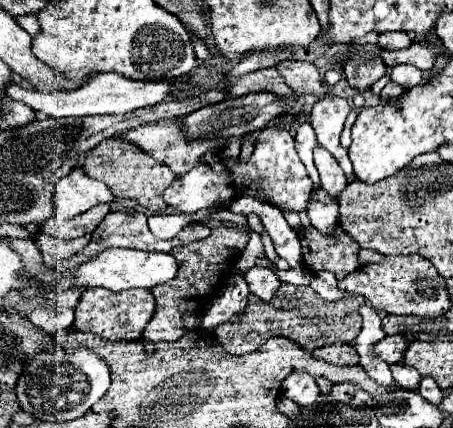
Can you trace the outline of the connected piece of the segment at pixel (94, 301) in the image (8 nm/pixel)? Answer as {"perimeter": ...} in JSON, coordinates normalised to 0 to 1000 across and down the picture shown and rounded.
{"perimeter":[[[230,671],[190,675],[168,717],[163,759],[172,773],[203,773],[238,797],[300,797],[309,792],[318,764],[336,745],[340,694],[331,675],[283,675],[252,685]]]}

